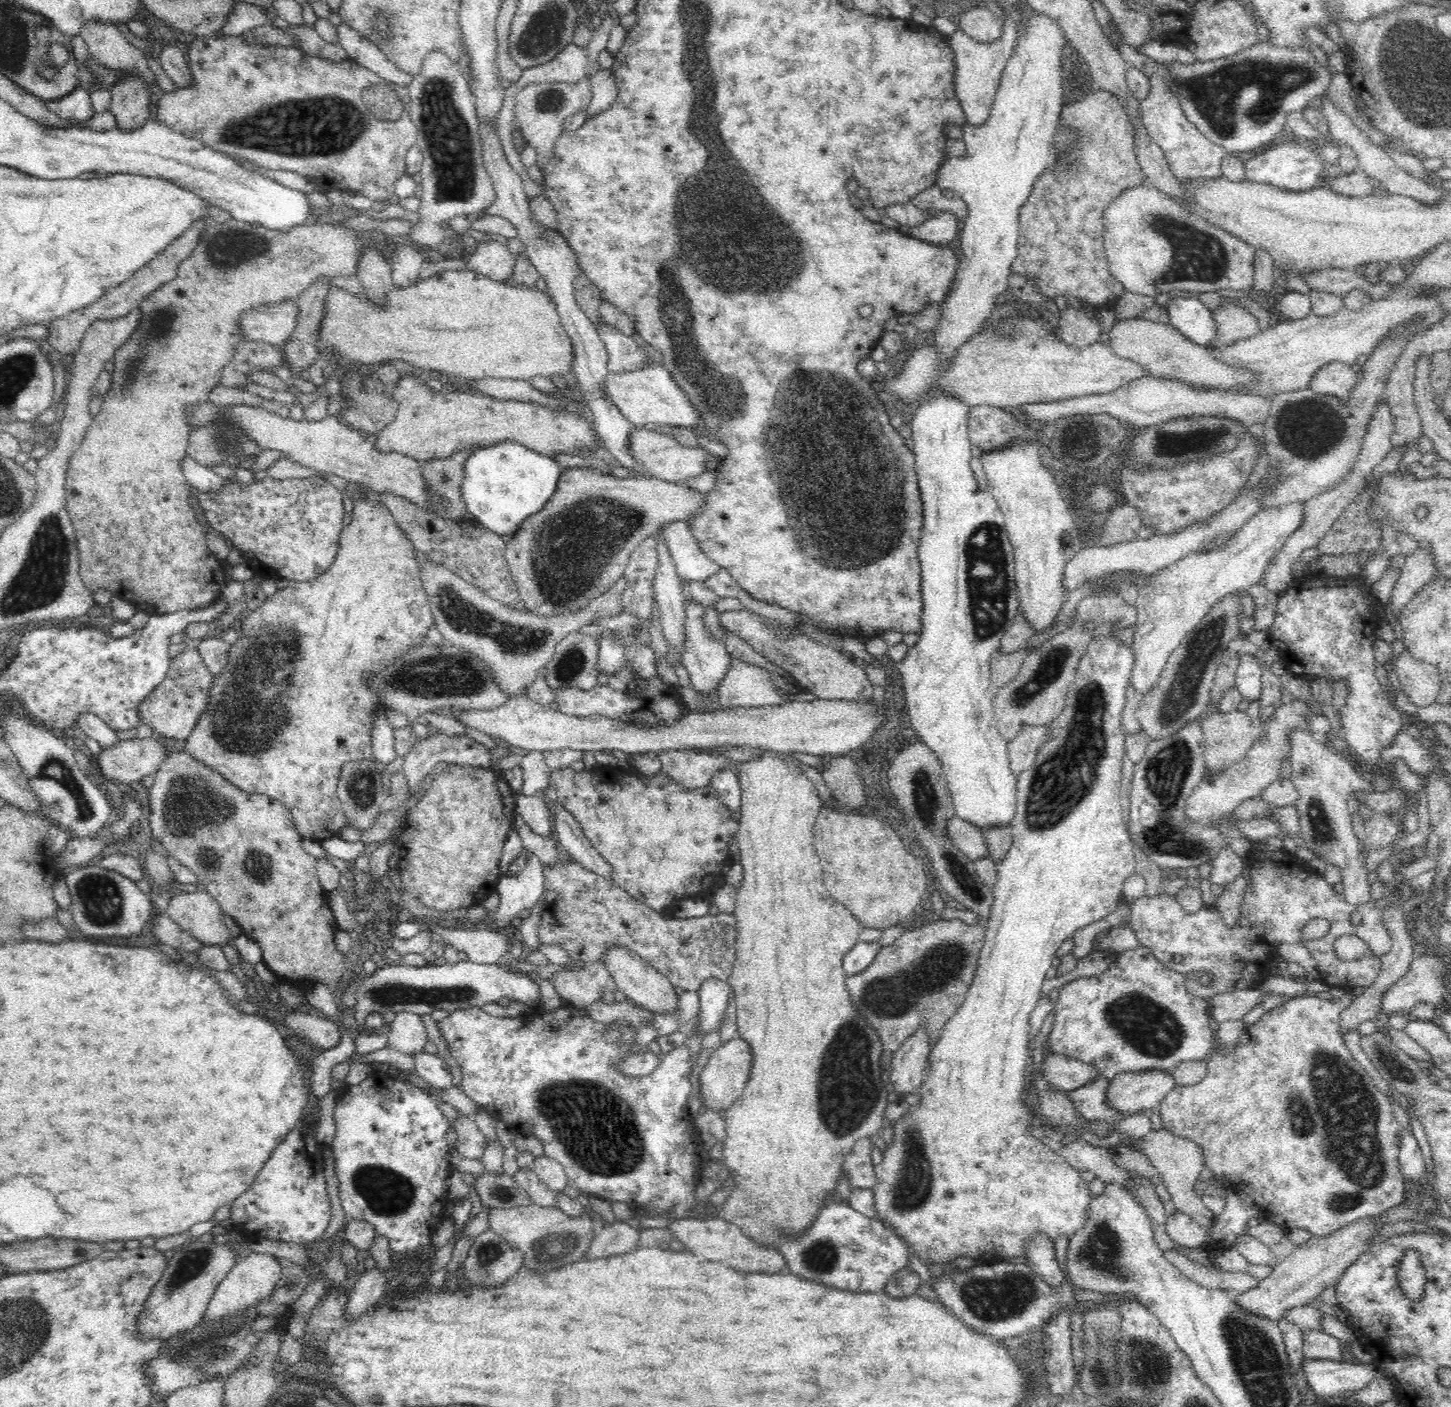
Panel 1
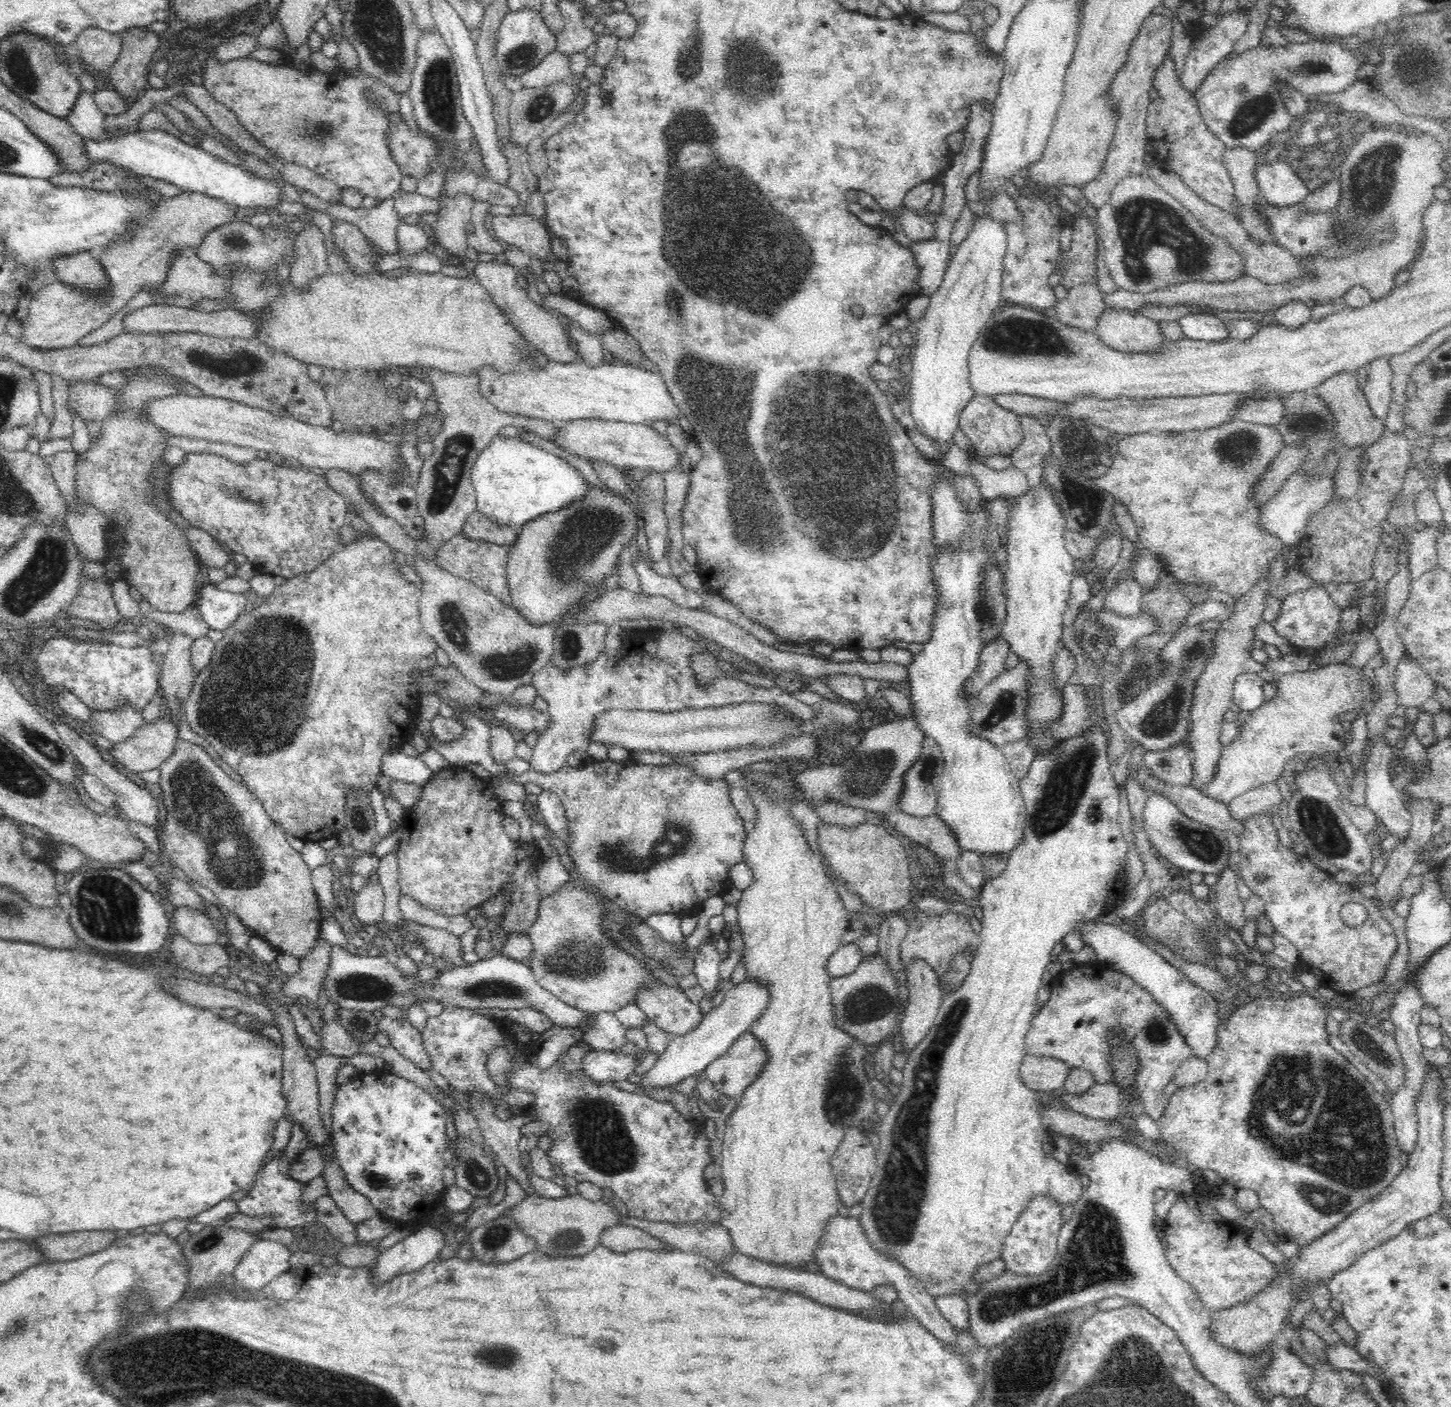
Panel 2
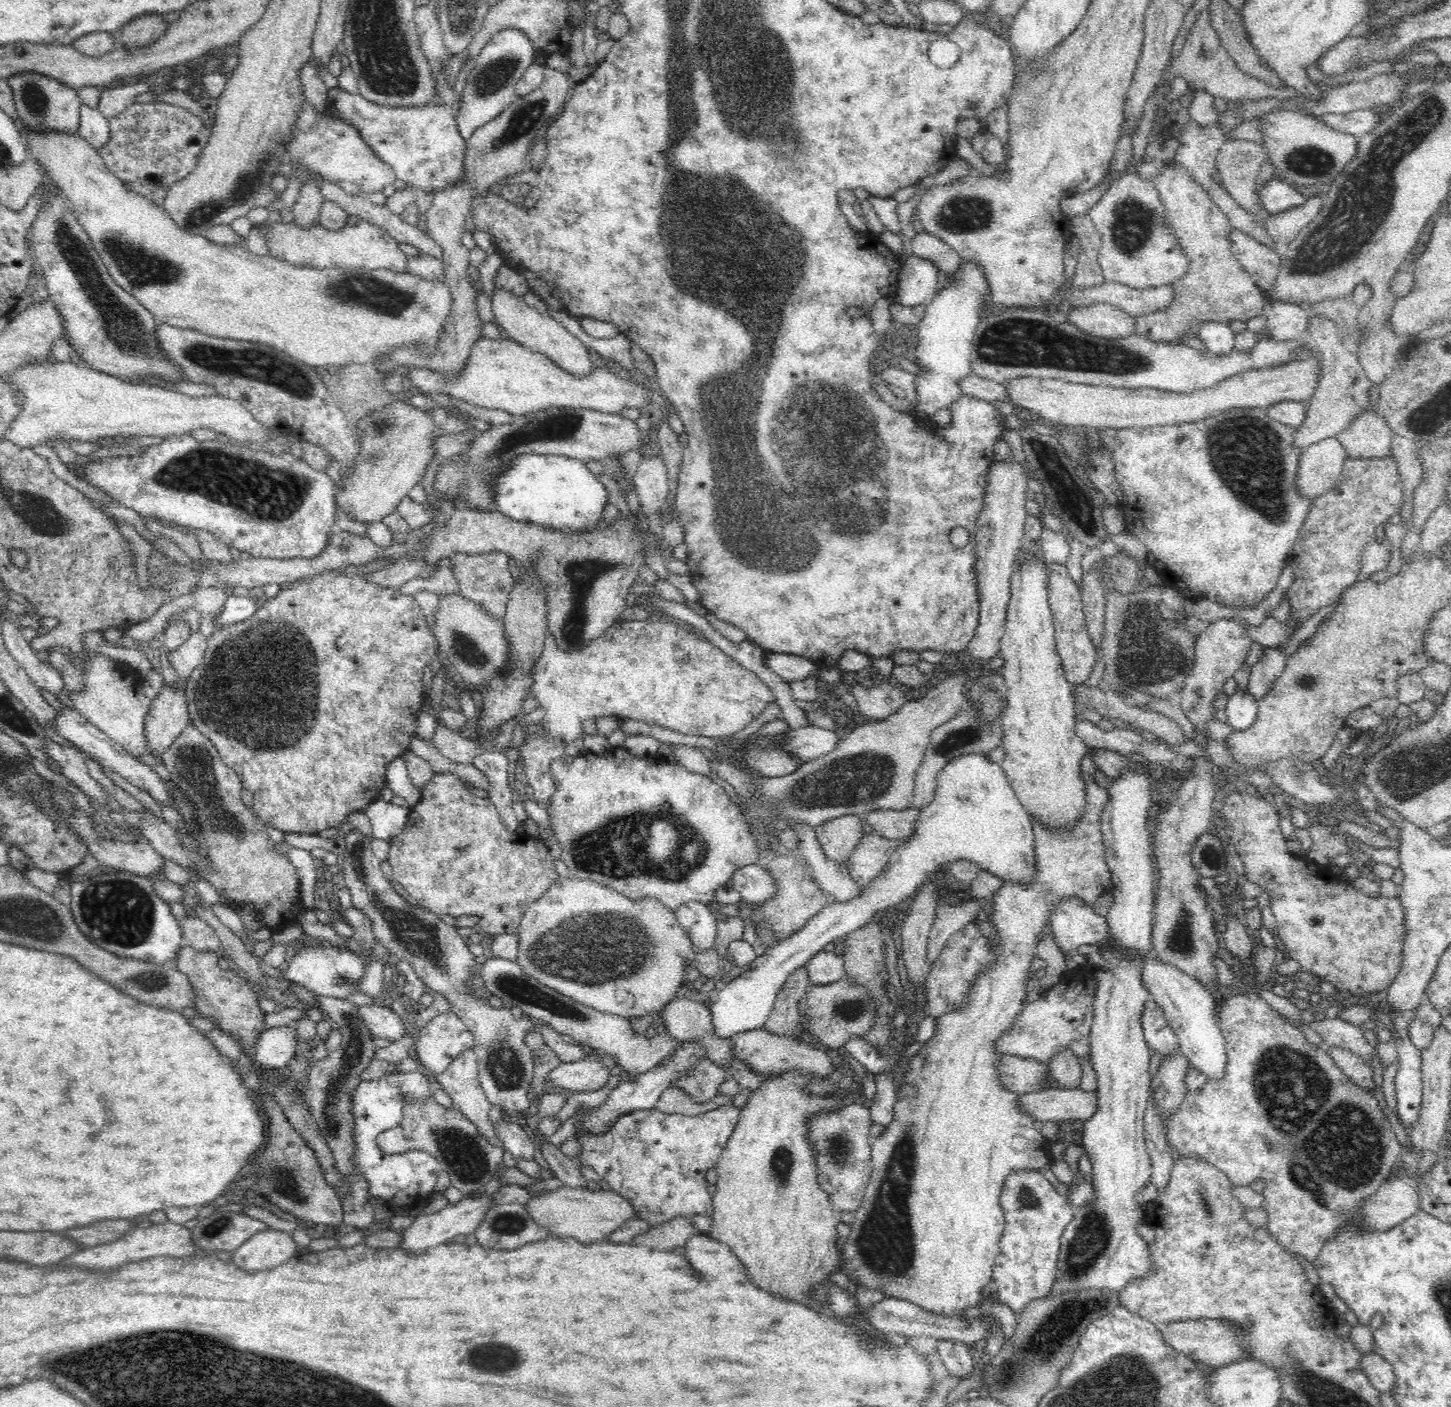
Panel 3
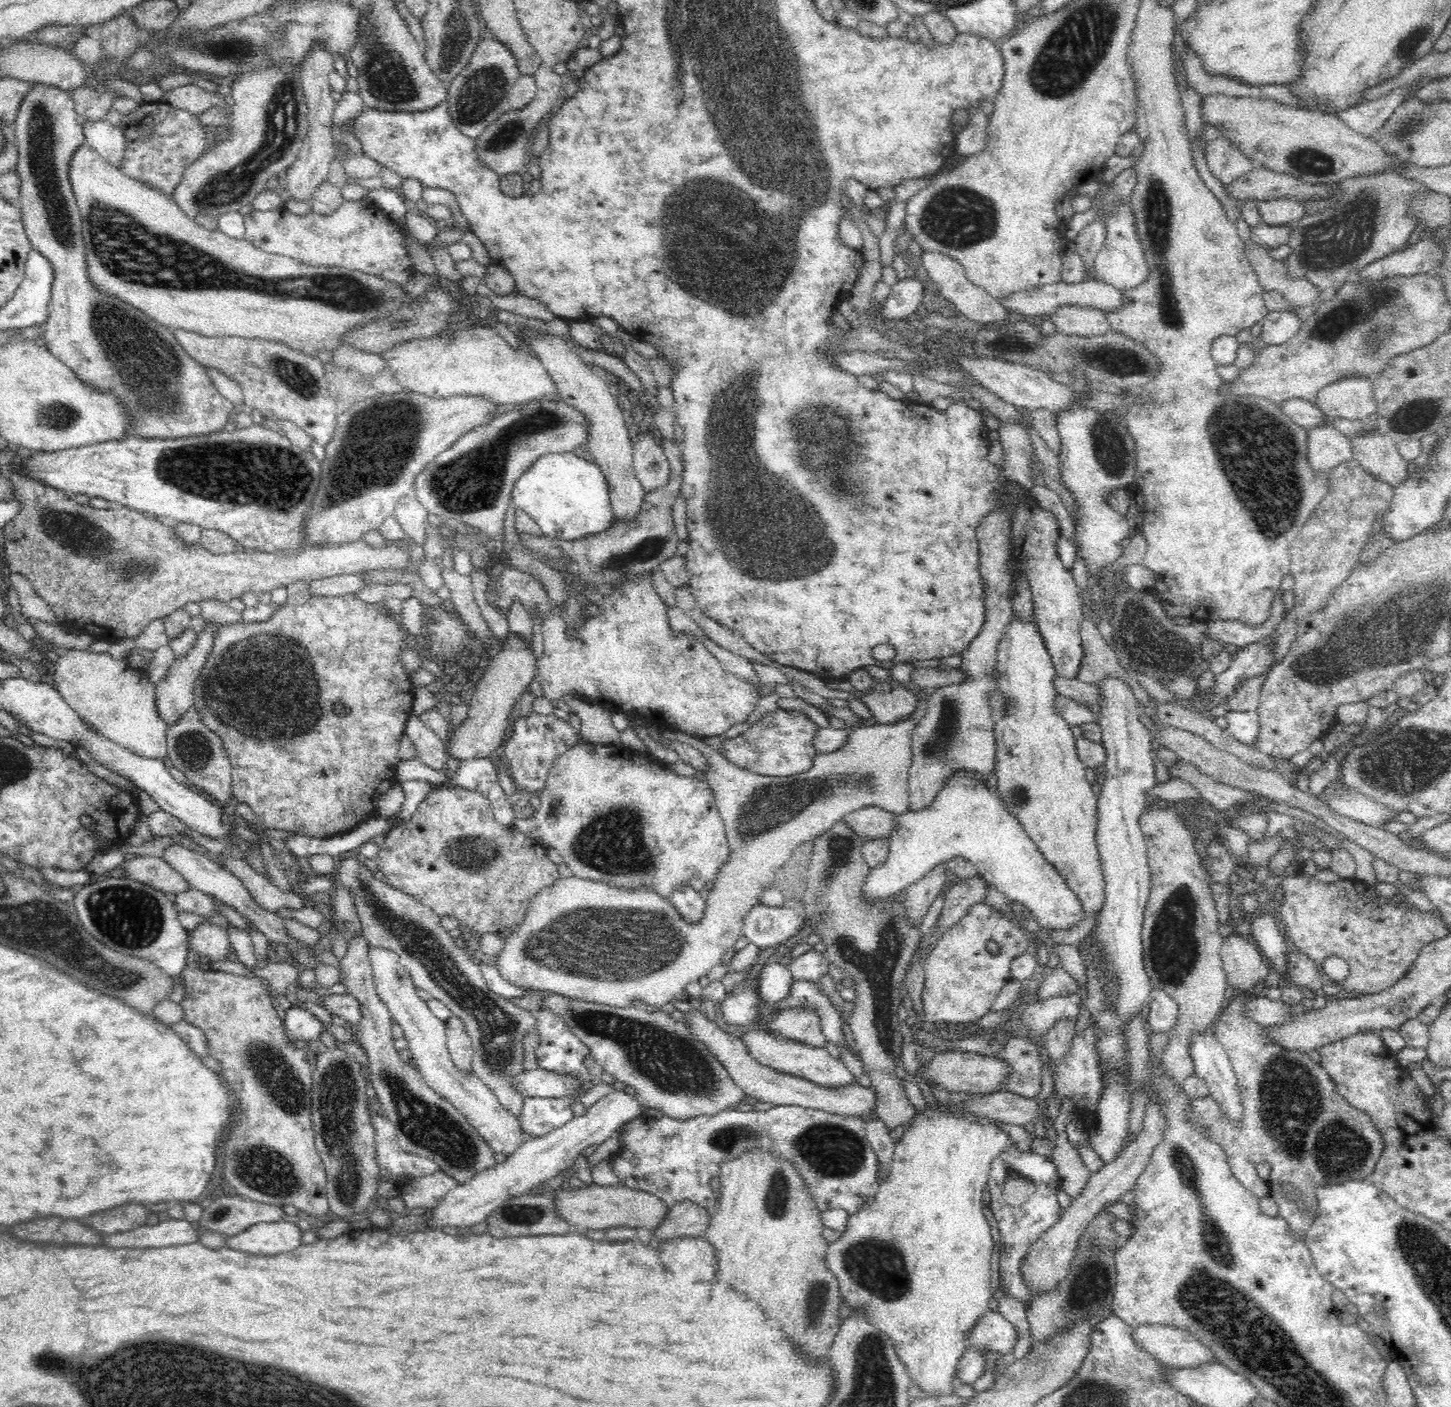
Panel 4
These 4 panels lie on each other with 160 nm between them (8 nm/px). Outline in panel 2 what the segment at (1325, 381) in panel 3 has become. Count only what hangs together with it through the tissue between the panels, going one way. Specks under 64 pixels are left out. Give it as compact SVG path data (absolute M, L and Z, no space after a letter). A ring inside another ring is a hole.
M1285 447L1267 466L1267 471L1259 476L1253 486L1253 497L1257 504L1265 505L1277 492L1282 490L1282 484L1296 470L1300 470L1305 459L1306 447Z

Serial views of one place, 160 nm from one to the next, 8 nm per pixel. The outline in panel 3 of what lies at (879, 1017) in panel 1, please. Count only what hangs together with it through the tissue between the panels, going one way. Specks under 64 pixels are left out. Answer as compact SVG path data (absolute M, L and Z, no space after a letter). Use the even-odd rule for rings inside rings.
M978 902L946 904L936 910L936 919L928 936L928 961L933 963L942 952L952 934L967 928L980 910ZM844 977L830 984L811 985L806 996L800 1000L797 1012L804 1013L802 1025L807 1036L813 1038L814 1044L835 1053L838 1048L844 1047L852 1036L864 1038L872 1030L878 1008L878 1003L872 1000L874 995L864 985L854 983L850 977Z

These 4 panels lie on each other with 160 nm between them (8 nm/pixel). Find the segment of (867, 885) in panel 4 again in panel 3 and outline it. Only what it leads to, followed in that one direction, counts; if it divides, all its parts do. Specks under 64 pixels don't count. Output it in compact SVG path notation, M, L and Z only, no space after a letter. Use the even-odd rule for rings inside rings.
M970 753L962 757L954 757L948 761L937 778L937 790L934 801L921 810L919 820L914 827L914 837L902 842L899 850L892 856L884 872L874 878L874 882L862 888L862 896L846 902L831 902L824 911L813 917L804 929L784 938L782 942L769 947L767 951L751 962L750 968L738 977L726 983L718 993L718 999L710 1006L712 1024L718 1038L731 1038L748 1030L762 1028L770 1016L777 996L783 984L801 966L829 942L842 938L850 932L856 932L869 924L878 912L889 910L893 905L905 904L934 871L947 870L949 864L958 860L972 861L978 868L984 869L998 878L1014 881L1014 883L1033 883L1031 880L1038 872L1036 868L1035 837L1031 817L1026 813L1021 800L1017 798L1009 777L1002 769L1001 763L994 763L985 753ZM1064 898L1064 900L1060 900L1060 904L1058 904L1051 918L1050 927L1052 928L1053 938L1062 953L1064 953L1064 957L1066 957L1067 970L1076 971L1080 969L1082 965L1079 954L1080 946L1090 946L1090 944L1104 946L1104 944L1110 942L1110 928L1108 927L1107 919L1104 916L1097 915L1084 900L1079 898Z

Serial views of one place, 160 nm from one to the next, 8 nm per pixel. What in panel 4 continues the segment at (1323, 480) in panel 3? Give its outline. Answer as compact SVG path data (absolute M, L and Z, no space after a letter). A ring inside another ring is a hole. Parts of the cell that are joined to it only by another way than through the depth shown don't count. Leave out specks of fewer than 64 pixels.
M1332 425L1308 429L1308 462L1314 472L1330 474L1338 464L1353 458L1352 443Z

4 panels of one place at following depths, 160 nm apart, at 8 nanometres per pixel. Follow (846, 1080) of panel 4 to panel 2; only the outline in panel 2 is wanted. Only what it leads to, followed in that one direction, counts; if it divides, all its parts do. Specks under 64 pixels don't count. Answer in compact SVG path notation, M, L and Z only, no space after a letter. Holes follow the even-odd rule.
M748 1030L730 1048L705 1068L708 1080L721 1097L739 1098L766 1066L763 1044Z

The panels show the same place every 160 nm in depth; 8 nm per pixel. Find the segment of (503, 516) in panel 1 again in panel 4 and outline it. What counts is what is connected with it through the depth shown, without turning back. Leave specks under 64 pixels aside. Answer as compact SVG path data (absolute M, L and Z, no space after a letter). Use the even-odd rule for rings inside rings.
M573 452L547 454L532 463L518 478L511 494L512 506L524 510L540 526L544 535L552 539L576 540L606 530L613 521L614 513L606 477L596 461L588 461Z

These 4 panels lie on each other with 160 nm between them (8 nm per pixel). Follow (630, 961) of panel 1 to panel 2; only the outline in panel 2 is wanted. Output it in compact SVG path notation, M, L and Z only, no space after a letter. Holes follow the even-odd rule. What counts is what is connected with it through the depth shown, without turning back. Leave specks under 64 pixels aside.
M661 981L640 987L635 1003L647 1014L649 1020L673 1036L692 1032L704 1016L698 1004L690 1002L684 990L668 987Z

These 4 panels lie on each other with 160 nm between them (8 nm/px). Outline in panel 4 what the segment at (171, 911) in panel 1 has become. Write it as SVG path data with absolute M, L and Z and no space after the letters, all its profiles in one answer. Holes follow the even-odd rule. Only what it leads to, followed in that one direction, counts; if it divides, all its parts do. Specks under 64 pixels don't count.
M211 923L200 924L189 934L189 946L212 962L226 959L231 944L227 930Z

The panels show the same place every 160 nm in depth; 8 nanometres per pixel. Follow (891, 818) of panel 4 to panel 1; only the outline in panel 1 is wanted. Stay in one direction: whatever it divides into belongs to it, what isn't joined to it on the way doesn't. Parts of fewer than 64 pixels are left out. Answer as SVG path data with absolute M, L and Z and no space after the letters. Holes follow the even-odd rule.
M958 817L948 822L949 826L946 827L948 829L947 836L965 856L968 856L972 861L991 856L984 831L980 827Z

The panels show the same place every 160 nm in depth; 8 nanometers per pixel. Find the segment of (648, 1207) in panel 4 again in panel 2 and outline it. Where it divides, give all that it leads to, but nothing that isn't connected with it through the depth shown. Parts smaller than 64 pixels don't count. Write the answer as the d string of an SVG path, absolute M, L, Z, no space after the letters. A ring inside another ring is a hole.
M573 1190L561 1199L530 1194L507 1213L524 1234L537 1242L536 1250L540 1255L554 1258L583 1256L592 1252L601 1244L602 1231L617 1225L623 1217L610 1200L590 1201Z

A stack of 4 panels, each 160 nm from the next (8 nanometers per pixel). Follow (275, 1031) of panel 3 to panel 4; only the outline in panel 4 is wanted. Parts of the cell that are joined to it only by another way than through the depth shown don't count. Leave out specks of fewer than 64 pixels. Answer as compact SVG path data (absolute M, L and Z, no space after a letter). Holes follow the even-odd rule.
M291 1006L282 1012L282 1019L289 1044L319 1040L320 1033L325 1030L321 1020L305 1008Z

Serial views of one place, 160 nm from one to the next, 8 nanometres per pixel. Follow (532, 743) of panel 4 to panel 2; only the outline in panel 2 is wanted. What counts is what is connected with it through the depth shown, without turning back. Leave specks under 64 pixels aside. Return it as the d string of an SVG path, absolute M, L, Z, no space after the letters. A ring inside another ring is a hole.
M542 790L538 795L538 818L548 824L548 828L564 843L571 844L571 835L568 832L568 820L565 807L556 793Z

